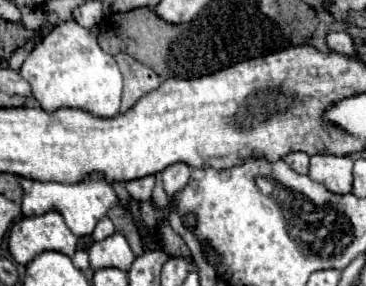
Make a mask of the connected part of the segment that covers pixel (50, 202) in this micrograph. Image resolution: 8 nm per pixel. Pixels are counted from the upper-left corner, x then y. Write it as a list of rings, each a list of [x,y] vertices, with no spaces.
[[[98,173],[90,175],[88,179],[84,179],[82,183],[40,183],[40,181],[32,181],[32,179],[20,179],[20,185],[24,189],[24,197],[22,197],[22,213],[26,217],[36,217],[36,215],[44,215],[48,211],[58,211],[64,217],[64,223],[70,227],[70,231],[76,237],[84,237],[90,235],[96,227],[96,223],[106,217],[106,211],[112,205],[120,205],[112,185]]]

